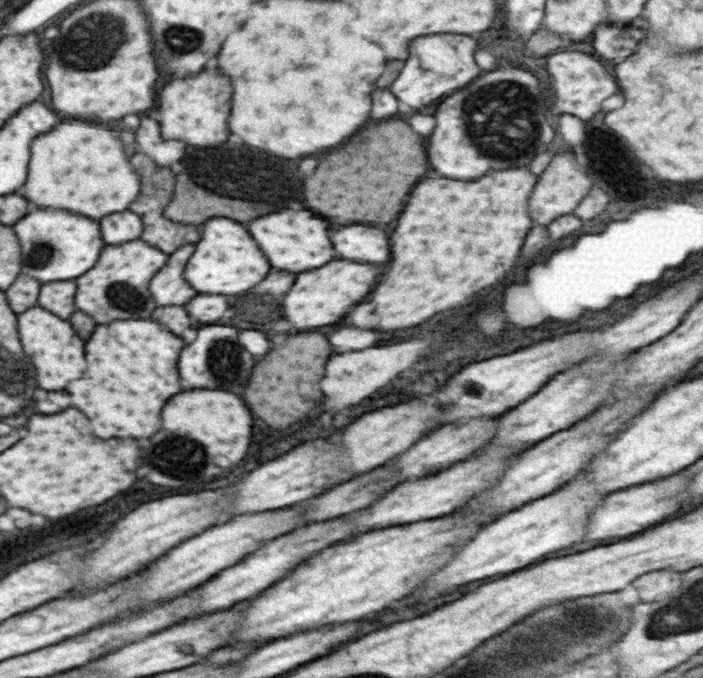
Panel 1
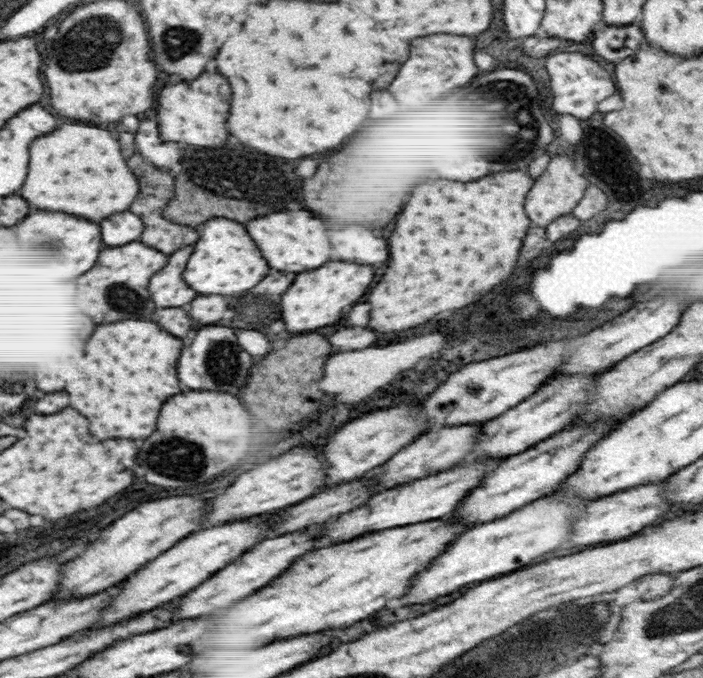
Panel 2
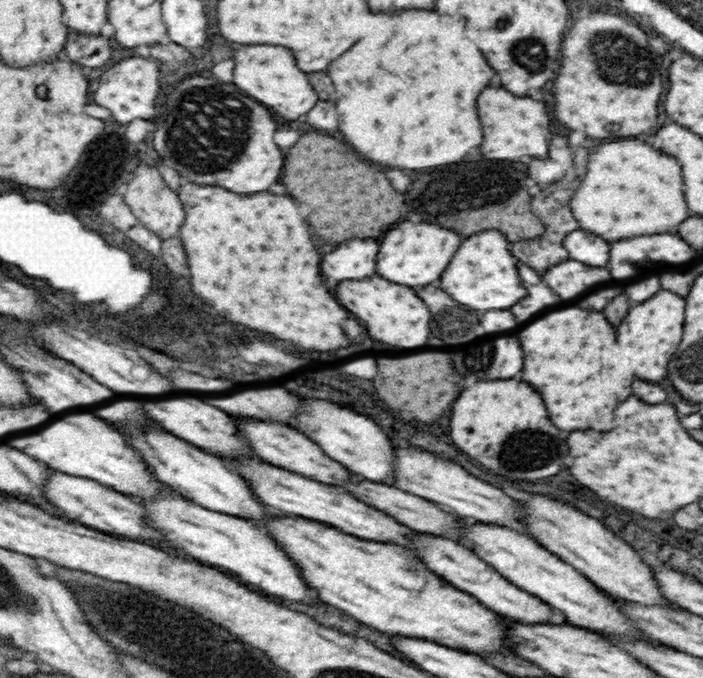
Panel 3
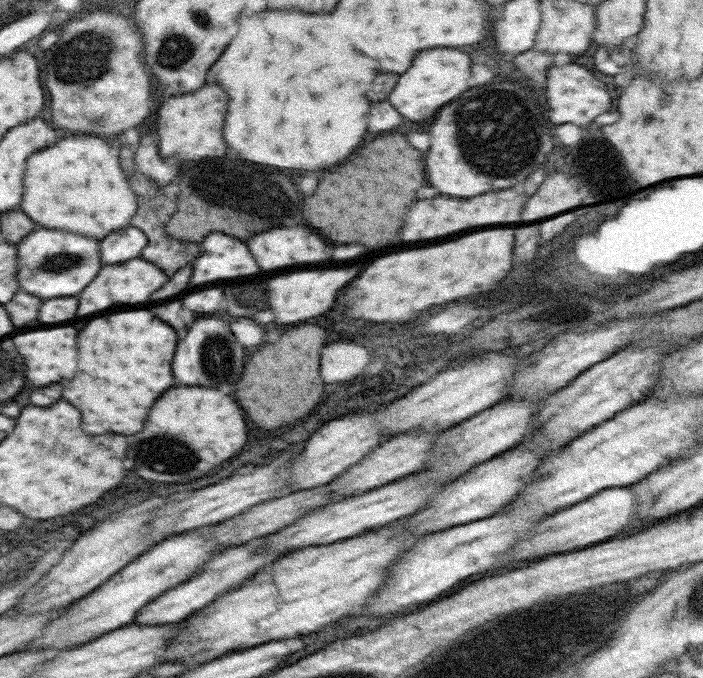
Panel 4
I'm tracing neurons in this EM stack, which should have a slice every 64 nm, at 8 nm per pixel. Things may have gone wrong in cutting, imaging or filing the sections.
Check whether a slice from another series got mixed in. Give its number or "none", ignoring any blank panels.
none

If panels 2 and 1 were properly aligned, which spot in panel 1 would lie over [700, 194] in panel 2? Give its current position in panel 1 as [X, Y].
[700, 194]

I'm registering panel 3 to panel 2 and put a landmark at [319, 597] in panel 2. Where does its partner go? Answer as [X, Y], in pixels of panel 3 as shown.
[381, 590]

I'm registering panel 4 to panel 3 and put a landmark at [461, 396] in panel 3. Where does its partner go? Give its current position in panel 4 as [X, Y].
[235, 401]

